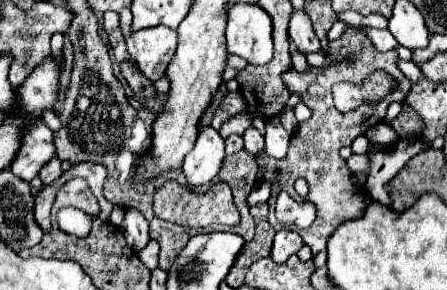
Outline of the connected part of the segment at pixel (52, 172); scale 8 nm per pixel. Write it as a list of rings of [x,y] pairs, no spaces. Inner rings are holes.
[[[54,157],[54,159],[50,161],[50,165],[44,165],[44,169],[42,169],[42,173],[40,173],[40,179],[42,179],[44,185],[50,185],[50,183],[54,183],[56,179],[60,179],[60,175],[62,175],[60,159]]]

